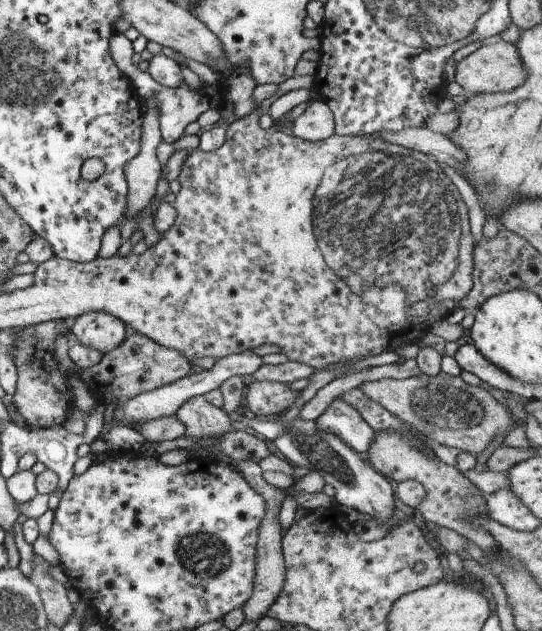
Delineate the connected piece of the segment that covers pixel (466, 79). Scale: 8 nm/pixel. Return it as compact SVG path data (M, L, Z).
M499 38L487 41L483 47L461 59L455 69L455 82L465 90L466 96L511 91L511 89L519 87L523 81L525 81L525 71L519 61L515 44L506 43Z

